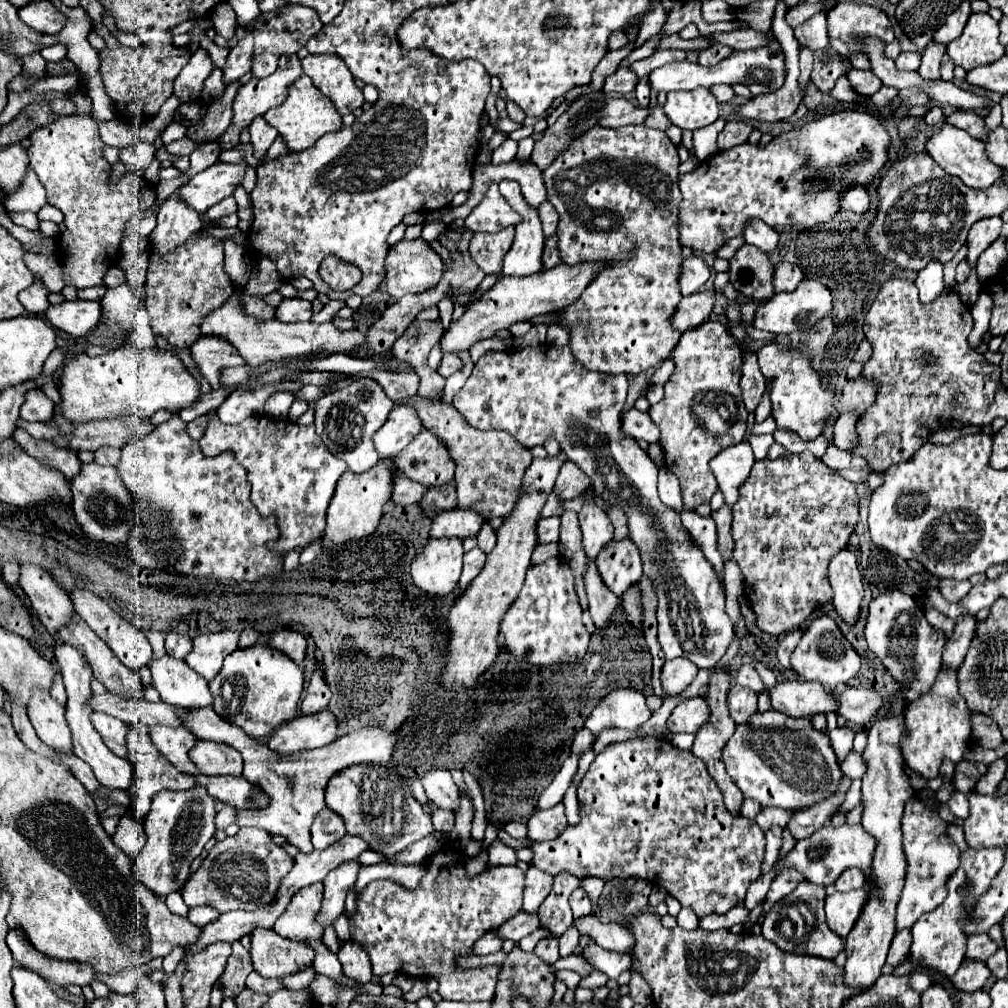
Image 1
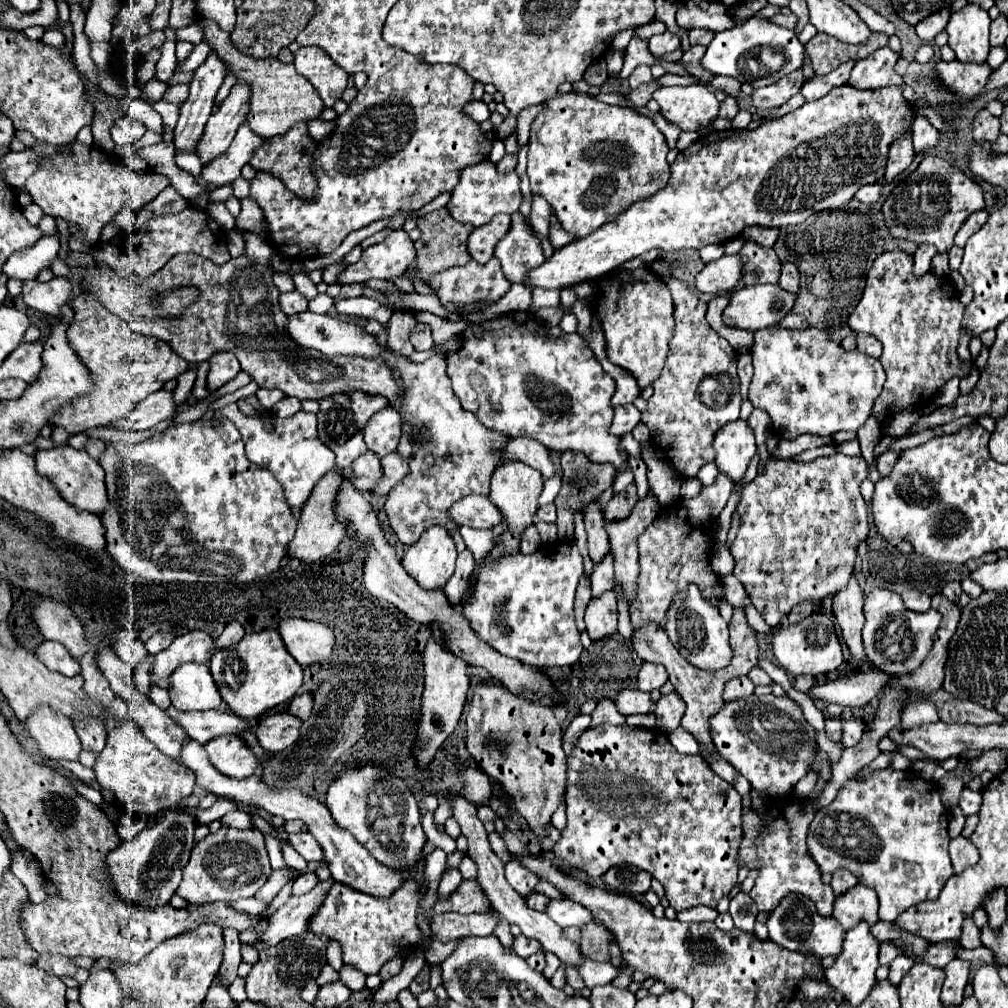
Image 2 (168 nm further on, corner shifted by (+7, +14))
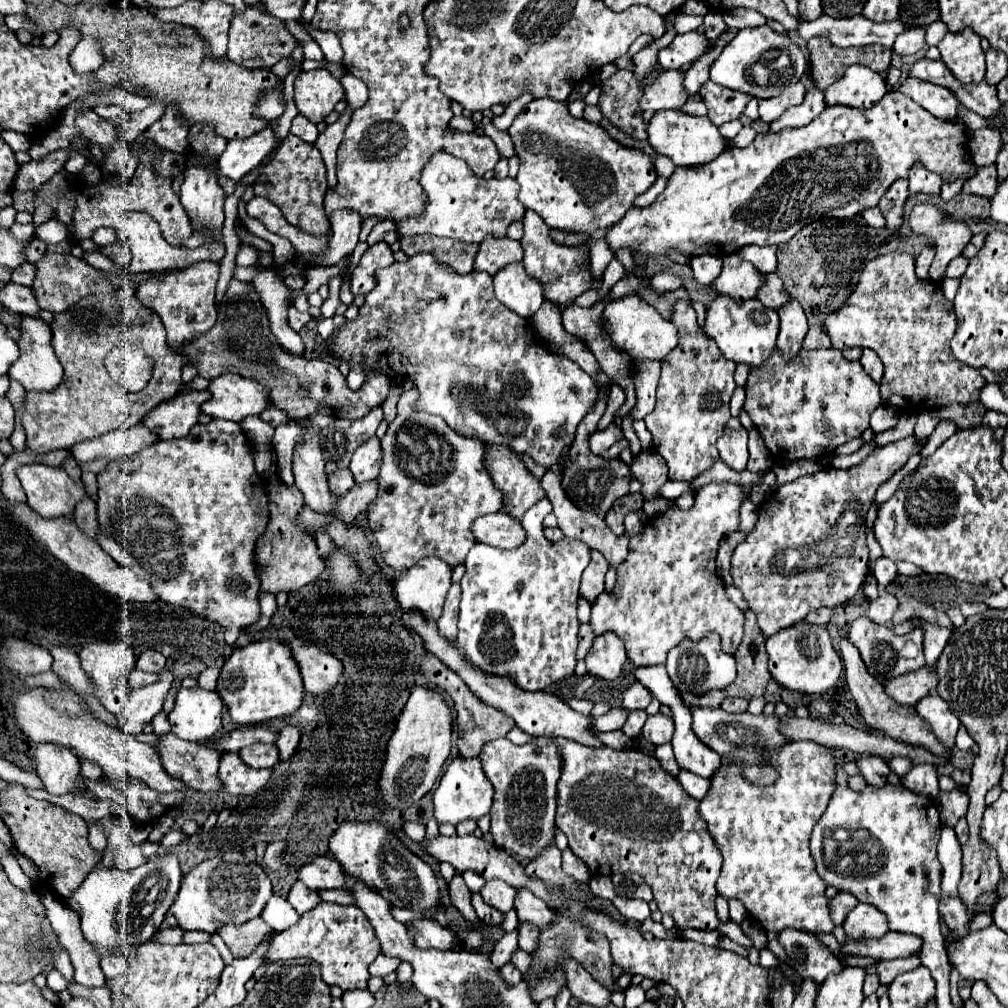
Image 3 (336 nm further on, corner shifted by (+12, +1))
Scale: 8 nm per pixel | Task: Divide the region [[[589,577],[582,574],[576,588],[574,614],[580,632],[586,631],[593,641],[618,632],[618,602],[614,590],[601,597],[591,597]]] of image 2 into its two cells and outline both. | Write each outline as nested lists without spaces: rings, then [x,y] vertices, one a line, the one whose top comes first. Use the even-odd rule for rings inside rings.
[[[582,574],[579,578],[578,587],[576,588],[576,597],[574,600],[574,614],[576,617],[576,625],[579,628],[580,632],[586,629],[584,622],[584,611],[589,601],[591,600],[591,587],[589,583],[589,577]]]
[[[614,590],[591,598],[584,611],[584,622],[593,641],[618,632],[618,602]]]

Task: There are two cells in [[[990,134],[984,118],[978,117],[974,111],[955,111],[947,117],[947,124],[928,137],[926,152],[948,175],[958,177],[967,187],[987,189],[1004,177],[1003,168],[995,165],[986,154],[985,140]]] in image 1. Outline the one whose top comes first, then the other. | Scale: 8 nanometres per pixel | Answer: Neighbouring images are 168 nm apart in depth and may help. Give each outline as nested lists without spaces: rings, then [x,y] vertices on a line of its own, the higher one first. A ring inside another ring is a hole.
[[[955,111],[947,117],[947,124],[955,125],[958,129],[963,129],[975,139],[981,141],[987,140],[991,134],[991,131],[986,128],[984,118],[978,117],[974,111]]]
[[[944,124],[940,130],[927,139],[927,151],[932,159],[948,173],[961,179],[967,187],[987,189],[1004,177],[1004,170],[995,165],[986,154],[985,141],[975,139],[955,125]]]

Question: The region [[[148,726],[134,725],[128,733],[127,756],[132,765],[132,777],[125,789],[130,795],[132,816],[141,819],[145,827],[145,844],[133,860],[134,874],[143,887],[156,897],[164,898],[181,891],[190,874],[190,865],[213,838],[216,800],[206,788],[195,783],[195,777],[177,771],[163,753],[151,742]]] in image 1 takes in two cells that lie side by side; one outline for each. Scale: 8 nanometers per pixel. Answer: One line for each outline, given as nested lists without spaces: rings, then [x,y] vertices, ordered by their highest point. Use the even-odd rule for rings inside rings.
[[[134,725],[126,739],[127,756],[125,758],[132,765],[132,777],[129,786],[125,789],[126,793],[130,795],[130,801],[132,801],[129,812],[132,816],[141,820],[144,820],[150,813],[152,800],[159,791],[188,790],[197,785],[194,776],[177,771],[170,760],[158,751],[154,743],[151,742],[148,730],[148,726]]]
[[[196,785],[192,789],[159,791],[151,803],[151,810],[142,820],[145,827],[145,844],[133,860],[134,874],[143,887],[156,897],[164,898],[181,891],[190,874],[190,865],[204,851],[208,840],[213,838],[216,800],[206,788]]]

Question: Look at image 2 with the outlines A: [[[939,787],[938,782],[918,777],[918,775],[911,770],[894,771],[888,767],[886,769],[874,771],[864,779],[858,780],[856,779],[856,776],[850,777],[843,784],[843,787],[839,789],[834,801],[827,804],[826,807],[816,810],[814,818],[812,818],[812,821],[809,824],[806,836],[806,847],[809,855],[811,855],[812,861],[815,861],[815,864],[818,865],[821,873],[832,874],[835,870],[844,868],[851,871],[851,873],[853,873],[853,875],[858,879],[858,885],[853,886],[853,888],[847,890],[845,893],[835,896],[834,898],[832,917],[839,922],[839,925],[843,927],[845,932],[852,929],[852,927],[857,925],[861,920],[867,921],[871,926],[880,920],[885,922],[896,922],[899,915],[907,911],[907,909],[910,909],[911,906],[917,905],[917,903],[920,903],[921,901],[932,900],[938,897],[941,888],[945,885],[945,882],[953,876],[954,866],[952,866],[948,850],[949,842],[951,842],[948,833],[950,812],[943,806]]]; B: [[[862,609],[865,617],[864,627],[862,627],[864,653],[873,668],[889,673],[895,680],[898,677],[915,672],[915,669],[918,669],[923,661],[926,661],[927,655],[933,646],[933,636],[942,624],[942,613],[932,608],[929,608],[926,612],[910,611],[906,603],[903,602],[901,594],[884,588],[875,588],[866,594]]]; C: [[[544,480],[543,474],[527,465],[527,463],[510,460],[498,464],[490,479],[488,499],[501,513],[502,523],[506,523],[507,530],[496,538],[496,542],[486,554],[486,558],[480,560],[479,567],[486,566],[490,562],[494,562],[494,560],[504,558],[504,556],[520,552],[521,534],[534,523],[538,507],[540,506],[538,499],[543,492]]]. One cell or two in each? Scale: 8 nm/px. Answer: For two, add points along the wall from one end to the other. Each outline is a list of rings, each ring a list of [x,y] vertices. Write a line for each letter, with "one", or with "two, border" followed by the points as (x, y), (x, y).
A: two, border (858, 883), (870, 886), (876, 892), (878, 901), (877, 916), (879, 920)
B: one
C: one

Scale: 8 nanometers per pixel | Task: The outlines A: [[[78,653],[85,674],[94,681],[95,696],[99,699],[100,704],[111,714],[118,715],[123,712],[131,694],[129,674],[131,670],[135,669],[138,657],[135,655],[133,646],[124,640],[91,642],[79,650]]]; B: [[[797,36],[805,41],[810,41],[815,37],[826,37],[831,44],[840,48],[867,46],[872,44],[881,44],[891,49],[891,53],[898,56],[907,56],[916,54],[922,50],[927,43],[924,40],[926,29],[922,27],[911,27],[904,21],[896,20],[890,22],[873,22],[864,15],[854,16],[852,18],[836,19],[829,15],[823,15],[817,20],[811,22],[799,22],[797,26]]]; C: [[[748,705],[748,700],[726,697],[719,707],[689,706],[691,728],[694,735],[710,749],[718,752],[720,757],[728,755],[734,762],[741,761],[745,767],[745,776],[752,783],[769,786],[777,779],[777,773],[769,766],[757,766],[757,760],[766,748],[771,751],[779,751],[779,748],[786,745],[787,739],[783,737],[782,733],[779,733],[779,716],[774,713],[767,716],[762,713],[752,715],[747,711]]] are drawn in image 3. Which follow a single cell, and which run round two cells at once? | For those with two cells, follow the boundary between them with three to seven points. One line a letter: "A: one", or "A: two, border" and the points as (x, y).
A: one
B: two, border (911, 28), (900, 33), (893, 41), (891, 48)
C: two, border (719, 707), (728, 712), (746, 711)

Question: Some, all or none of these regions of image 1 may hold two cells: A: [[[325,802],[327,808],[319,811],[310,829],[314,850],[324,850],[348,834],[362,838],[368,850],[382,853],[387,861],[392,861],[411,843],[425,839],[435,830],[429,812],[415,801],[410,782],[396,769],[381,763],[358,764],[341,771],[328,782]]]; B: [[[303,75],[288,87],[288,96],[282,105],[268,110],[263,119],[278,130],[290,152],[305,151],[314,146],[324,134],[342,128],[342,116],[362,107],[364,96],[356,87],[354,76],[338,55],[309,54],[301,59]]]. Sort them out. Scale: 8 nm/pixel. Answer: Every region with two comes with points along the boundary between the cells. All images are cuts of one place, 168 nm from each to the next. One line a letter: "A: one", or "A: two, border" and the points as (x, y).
A: two, border (327, 808), (341, 818), (347, 833)
B: two, border (303, 75), (305, 74), (310, 79), (311, 83), (331, 102), (341, 116)

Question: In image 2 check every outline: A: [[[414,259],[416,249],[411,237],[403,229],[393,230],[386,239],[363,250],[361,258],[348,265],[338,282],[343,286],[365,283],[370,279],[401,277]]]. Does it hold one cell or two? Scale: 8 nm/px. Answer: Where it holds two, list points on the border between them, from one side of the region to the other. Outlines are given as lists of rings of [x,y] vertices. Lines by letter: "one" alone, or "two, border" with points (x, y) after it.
A: one

